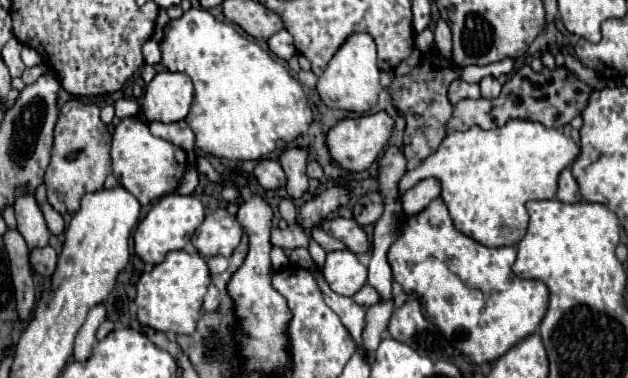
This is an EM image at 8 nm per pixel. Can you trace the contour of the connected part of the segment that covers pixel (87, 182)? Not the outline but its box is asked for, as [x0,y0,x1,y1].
[44,99,110,217]

